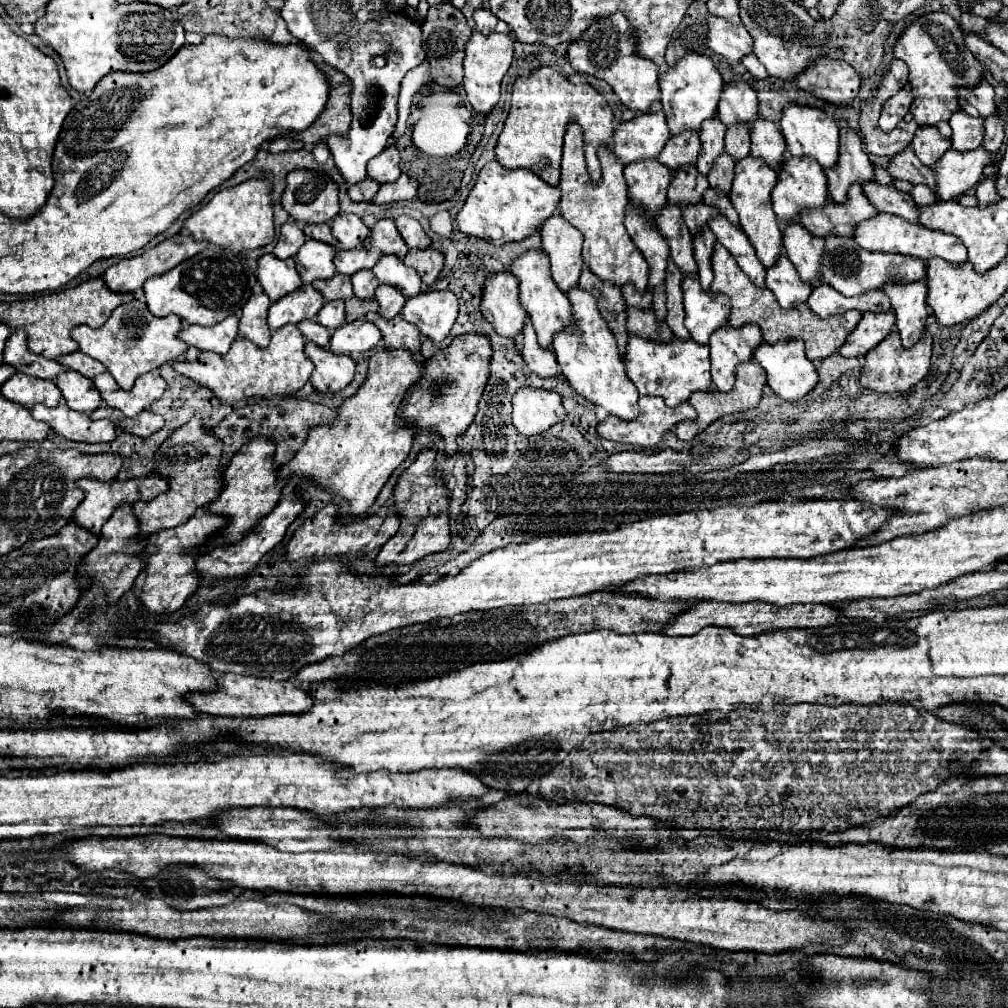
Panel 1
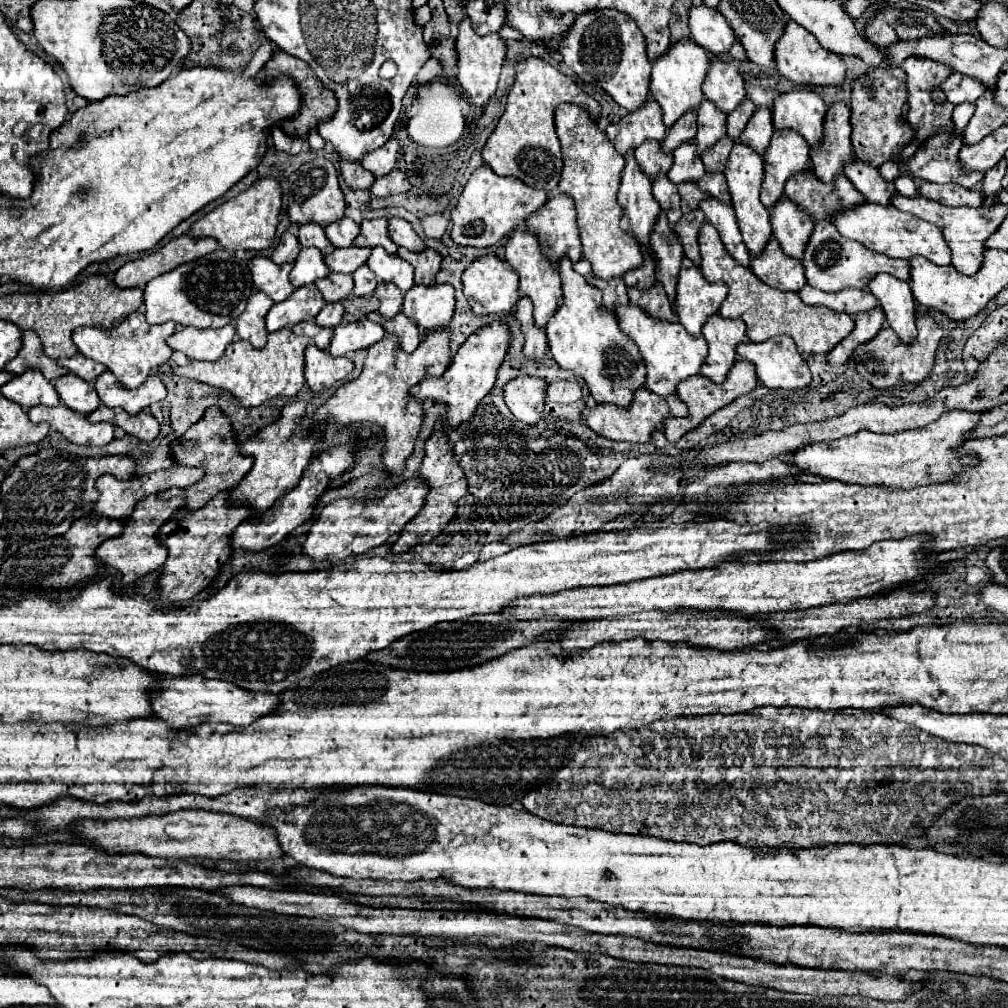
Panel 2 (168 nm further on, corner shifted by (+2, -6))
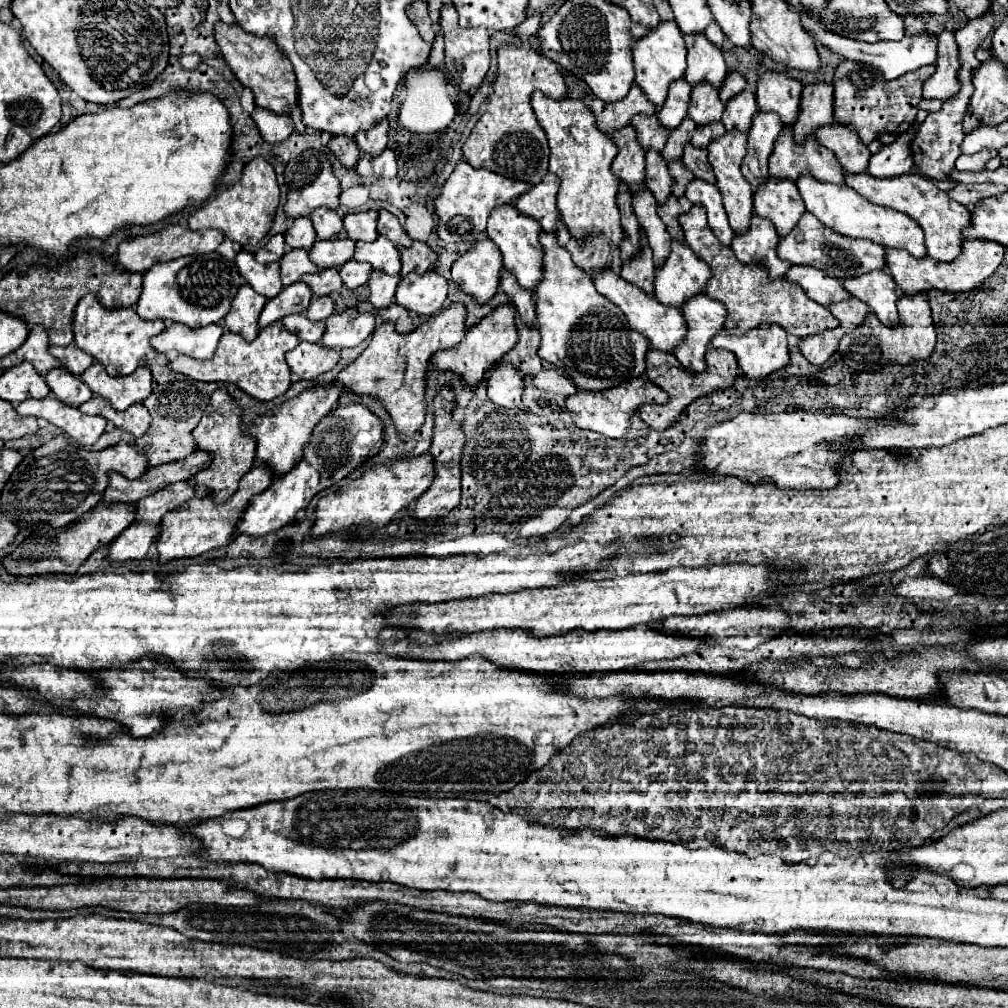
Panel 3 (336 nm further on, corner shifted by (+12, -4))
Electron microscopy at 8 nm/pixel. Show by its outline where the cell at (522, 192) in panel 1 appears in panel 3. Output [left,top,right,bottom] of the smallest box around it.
[436,161,530,243]

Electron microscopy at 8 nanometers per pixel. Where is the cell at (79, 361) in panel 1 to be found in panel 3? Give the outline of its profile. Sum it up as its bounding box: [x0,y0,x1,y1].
[50,345,94,375]

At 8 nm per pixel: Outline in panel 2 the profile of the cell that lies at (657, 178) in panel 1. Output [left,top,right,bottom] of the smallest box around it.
[636,141,672,179]

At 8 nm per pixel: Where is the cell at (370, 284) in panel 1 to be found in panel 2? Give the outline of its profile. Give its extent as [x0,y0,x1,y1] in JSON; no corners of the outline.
[352,265,378,295]

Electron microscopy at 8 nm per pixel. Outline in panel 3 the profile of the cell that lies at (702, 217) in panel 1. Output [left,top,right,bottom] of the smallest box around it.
[668,163,694,197]

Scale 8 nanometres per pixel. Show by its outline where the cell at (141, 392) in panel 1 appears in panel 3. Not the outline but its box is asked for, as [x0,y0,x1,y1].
[80,361,152,411]

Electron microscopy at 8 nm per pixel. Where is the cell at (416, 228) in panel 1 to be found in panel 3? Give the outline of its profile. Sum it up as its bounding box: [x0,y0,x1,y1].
[378,209,412,247]

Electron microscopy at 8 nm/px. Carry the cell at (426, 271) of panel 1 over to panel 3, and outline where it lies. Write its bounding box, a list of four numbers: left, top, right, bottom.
[398,241,438,277]

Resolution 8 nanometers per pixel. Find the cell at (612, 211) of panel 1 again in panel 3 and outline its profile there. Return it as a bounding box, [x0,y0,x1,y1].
[532,93,624,245]

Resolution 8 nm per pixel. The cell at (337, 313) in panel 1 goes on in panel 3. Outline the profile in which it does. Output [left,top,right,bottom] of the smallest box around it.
[306,297,334,321]

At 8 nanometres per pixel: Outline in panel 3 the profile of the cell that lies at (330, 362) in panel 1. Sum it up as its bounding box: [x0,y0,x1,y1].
[286,341,338,379]

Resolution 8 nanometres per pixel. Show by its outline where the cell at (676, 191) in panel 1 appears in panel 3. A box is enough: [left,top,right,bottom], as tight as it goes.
[662,119,696,163]

